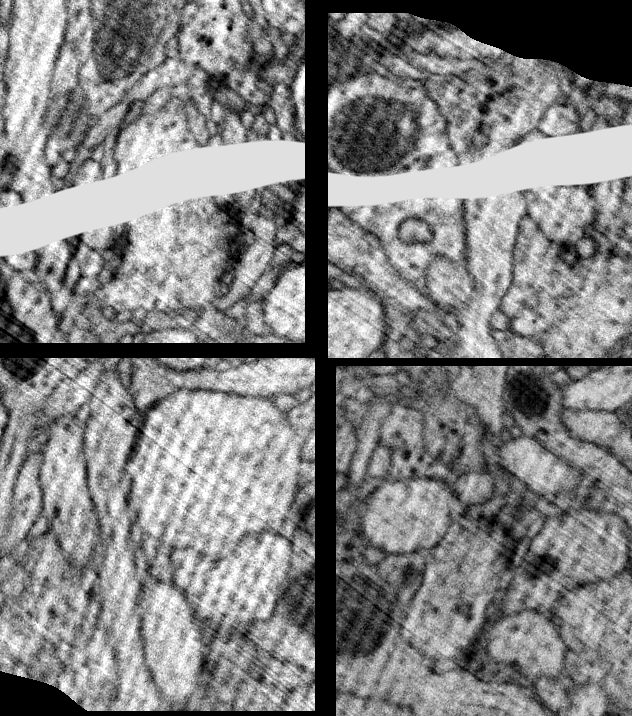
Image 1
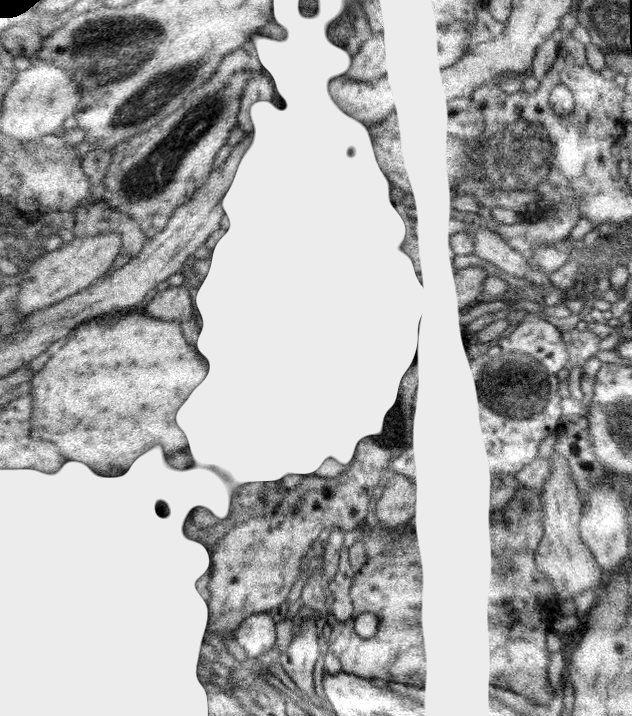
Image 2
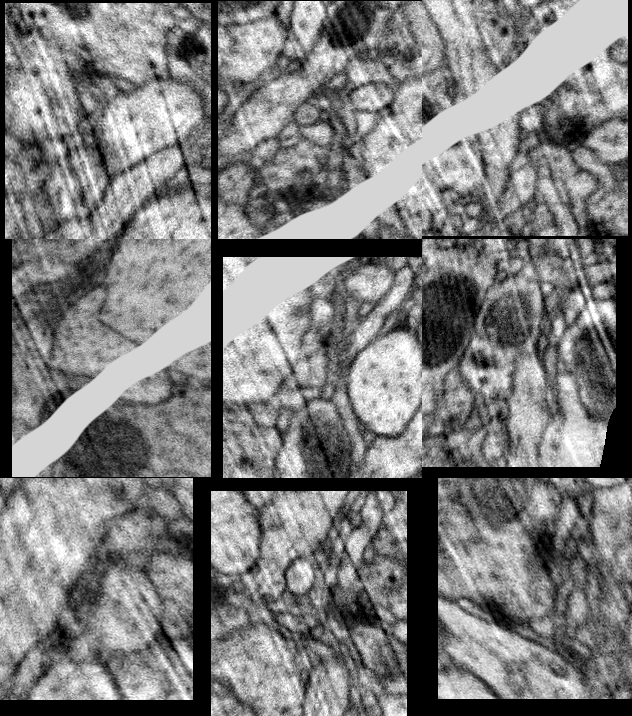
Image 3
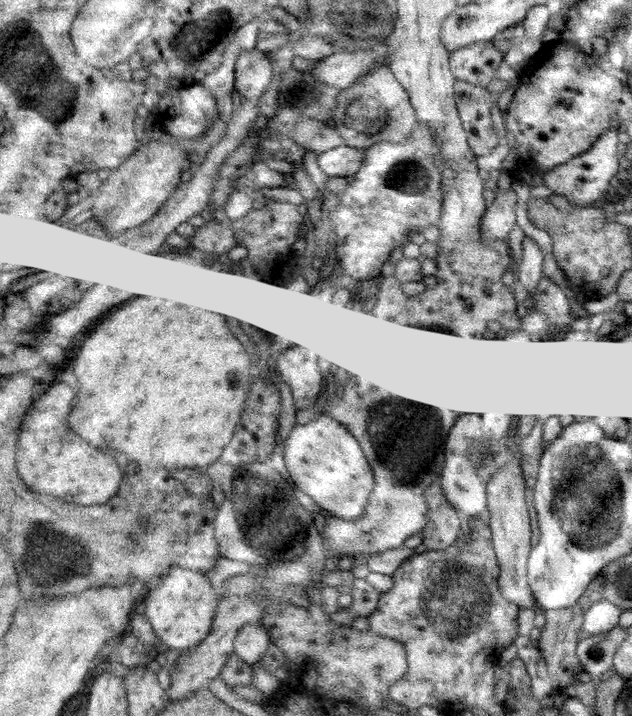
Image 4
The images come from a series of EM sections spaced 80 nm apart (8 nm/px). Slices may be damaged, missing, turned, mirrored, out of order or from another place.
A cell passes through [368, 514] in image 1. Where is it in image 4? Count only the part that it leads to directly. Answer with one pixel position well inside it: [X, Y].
[183, 608]

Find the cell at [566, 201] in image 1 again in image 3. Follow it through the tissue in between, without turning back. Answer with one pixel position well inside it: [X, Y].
[529, 416]

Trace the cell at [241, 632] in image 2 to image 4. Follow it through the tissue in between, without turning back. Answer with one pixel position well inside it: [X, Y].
[252, 642]

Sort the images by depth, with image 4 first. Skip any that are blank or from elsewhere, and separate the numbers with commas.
4, 3, 2, 1

